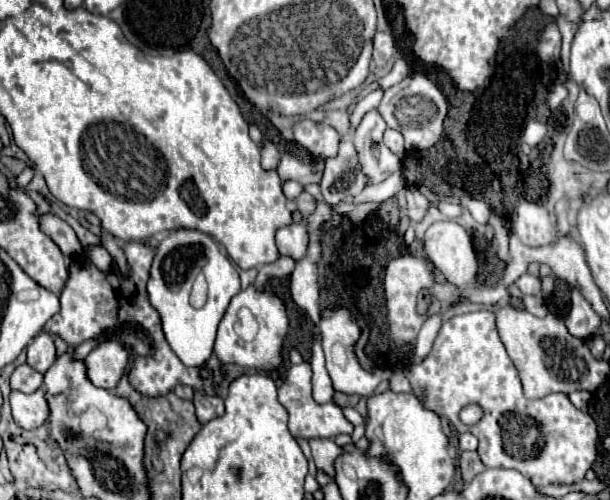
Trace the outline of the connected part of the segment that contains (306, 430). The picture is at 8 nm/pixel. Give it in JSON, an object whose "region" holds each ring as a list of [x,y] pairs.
{"region":[[[301,363],[301,365],[291,365],[287,371],[287,385],[279,385],[279,403],[287,409],[289,413],[289,431],[293,437],[303,437],[303,439],[311,439],[311,437],[335,437],[339,433],[353,433],[353,425],[343,417],[343,411],[333,405],[315,405],[313,397],[311,397],[311,365],[309,363]]]}

